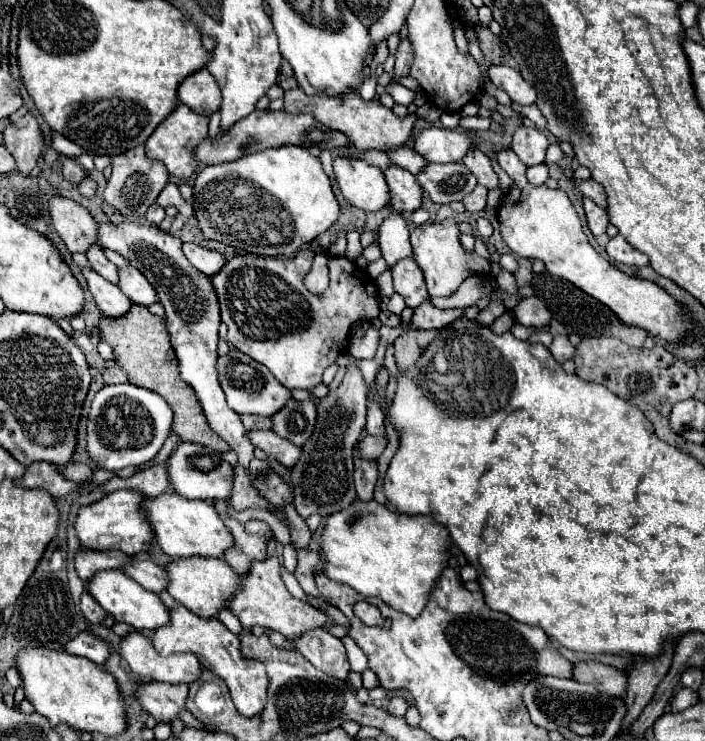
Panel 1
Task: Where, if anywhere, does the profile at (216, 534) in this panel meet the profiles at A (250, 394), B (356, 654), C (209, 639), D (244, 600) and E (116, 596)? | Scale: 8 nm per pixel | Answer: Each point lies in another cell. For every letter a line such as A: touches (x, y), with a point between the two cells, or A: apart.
A: apart
B: apart
C: apart
D: apart
E: apart

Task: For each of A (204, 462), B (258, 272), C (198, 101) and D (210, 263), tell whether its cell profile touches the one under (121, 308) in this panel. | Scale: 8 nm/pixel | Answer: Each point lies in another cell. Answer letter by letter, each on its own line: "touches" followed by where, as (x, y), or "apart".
A: apart
B: apart
C: apart
D: apart

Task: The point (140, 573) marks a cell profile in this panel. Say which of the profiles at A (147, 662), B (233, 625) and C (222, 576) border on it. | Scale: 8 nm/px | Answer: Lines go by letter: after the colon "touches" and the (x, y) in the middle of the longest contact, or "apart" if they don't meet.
A: apart
B: apart
C: touches (168, 577)

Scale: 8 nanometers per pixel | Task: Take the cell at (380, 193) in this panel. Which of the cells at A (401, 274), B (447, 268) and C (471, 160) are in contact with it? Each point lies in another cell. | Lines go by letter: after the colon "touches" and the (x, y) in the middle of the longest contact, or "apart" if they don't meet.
A: apart
B: apart
C: apart

